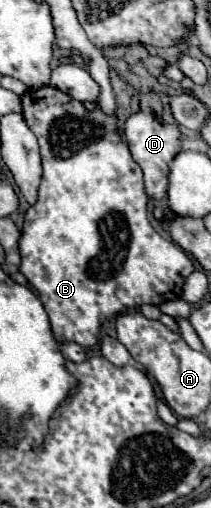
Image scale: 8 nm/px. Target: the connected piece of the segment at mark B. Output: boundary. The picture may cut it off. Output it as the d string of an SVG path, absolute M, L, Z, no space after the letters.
M51 85L39 87L39 89L29 89L25 95L21 95L21 107L23 107L23 119L25 119L27 127L31 127L31 131L35 133L35 137L39 141L43 175L41 175L41 185L39 185L39 201L37 201L37 205L31 205L27 215L25 215L25 225L23 225L23 233L21 233L21 241L19 241L19 249L21 249L21 269L19 271L27 277L29 285L35 287L37 297L41 299L41 303L49 315L55 339L59 343L75 341L83 347L93 347L99 343L99 327L109 315L115 317L121 311L135 309L135 307L145 305L145 303L161 305L165 301L177 299L177 293L175 293L177 283L175 281L185 281L189 277L189 273L195 271L195 267L193 267L193 261L187 257L187 253L179 245L175 245L169 239L163 239L151 227L151 223L147 219L149 199L145 195L143 173L141 173L141 167L133 161L129 147L125 145L125 141L121 139L121 135L117 131L117 115L103 113L99 105L95 105L95 109L89 111L89 109L85 109L85 105L81 101L73 101L73 97L69 97L67 93L61 93L61 89L53 89Z

